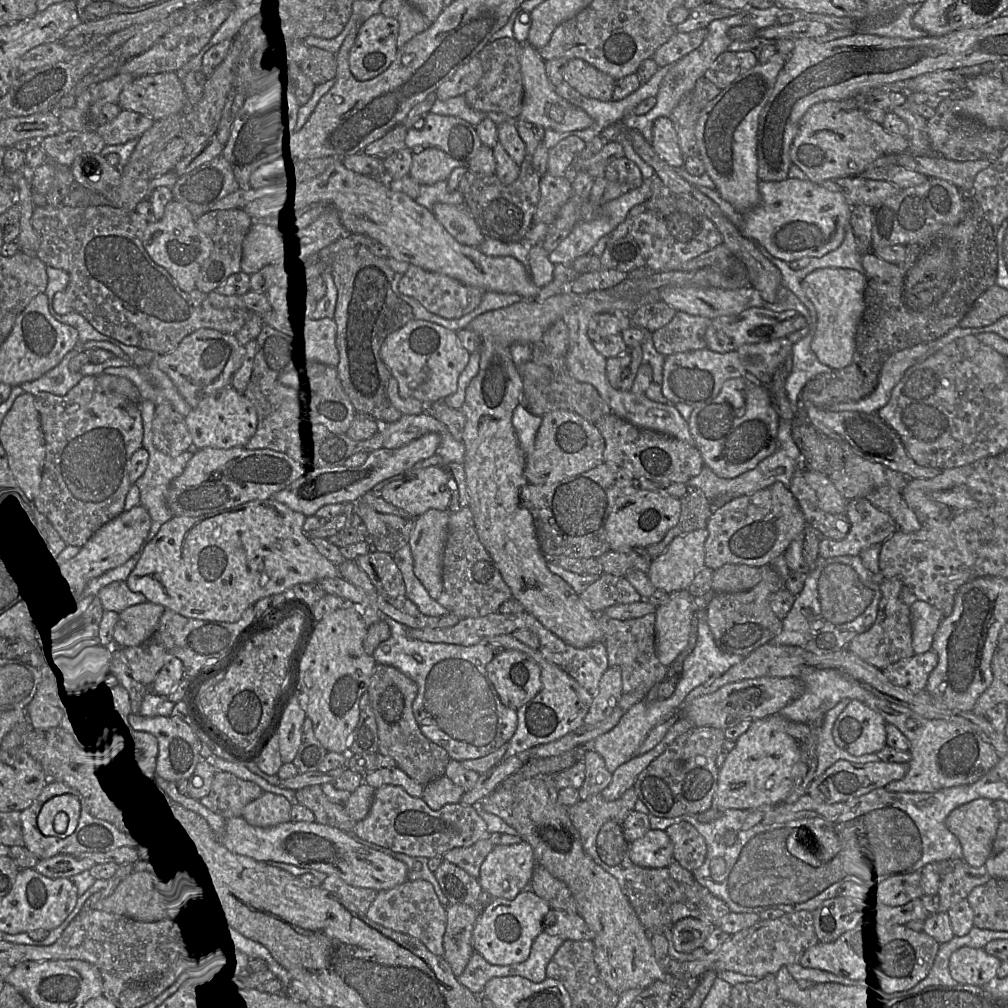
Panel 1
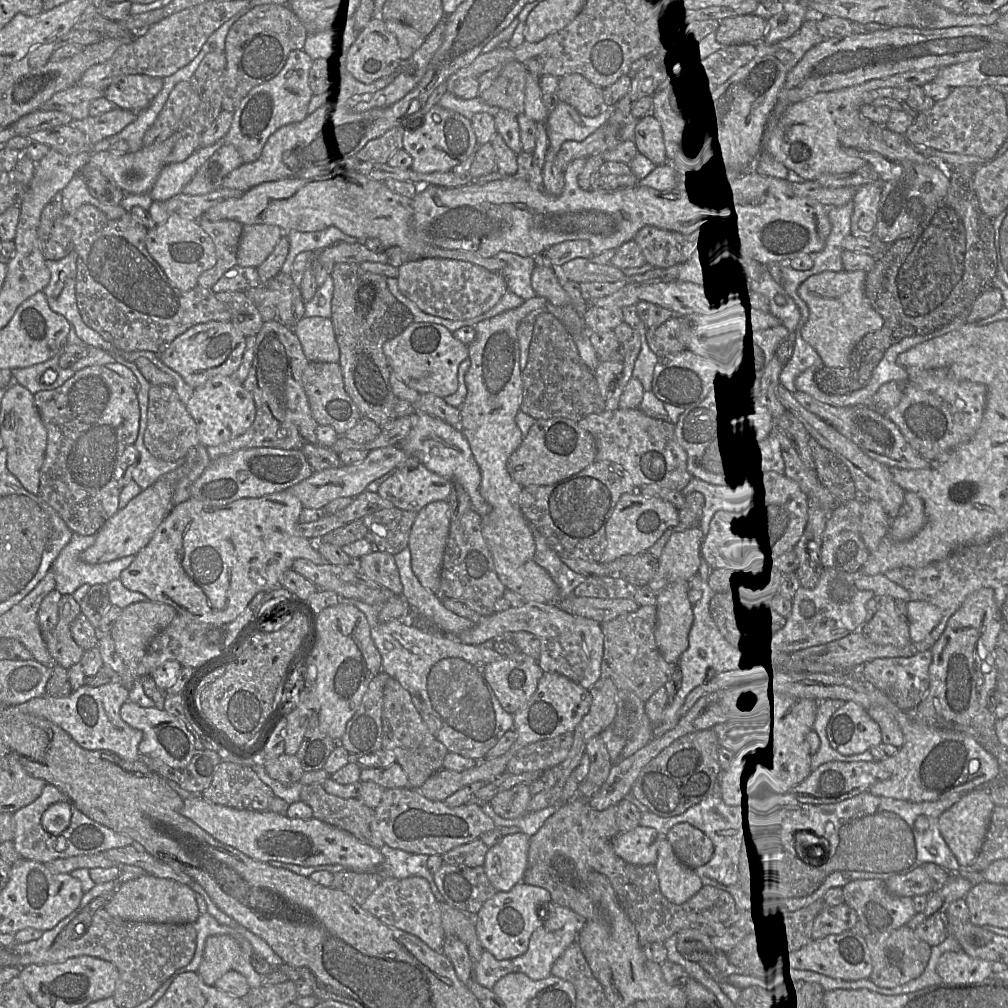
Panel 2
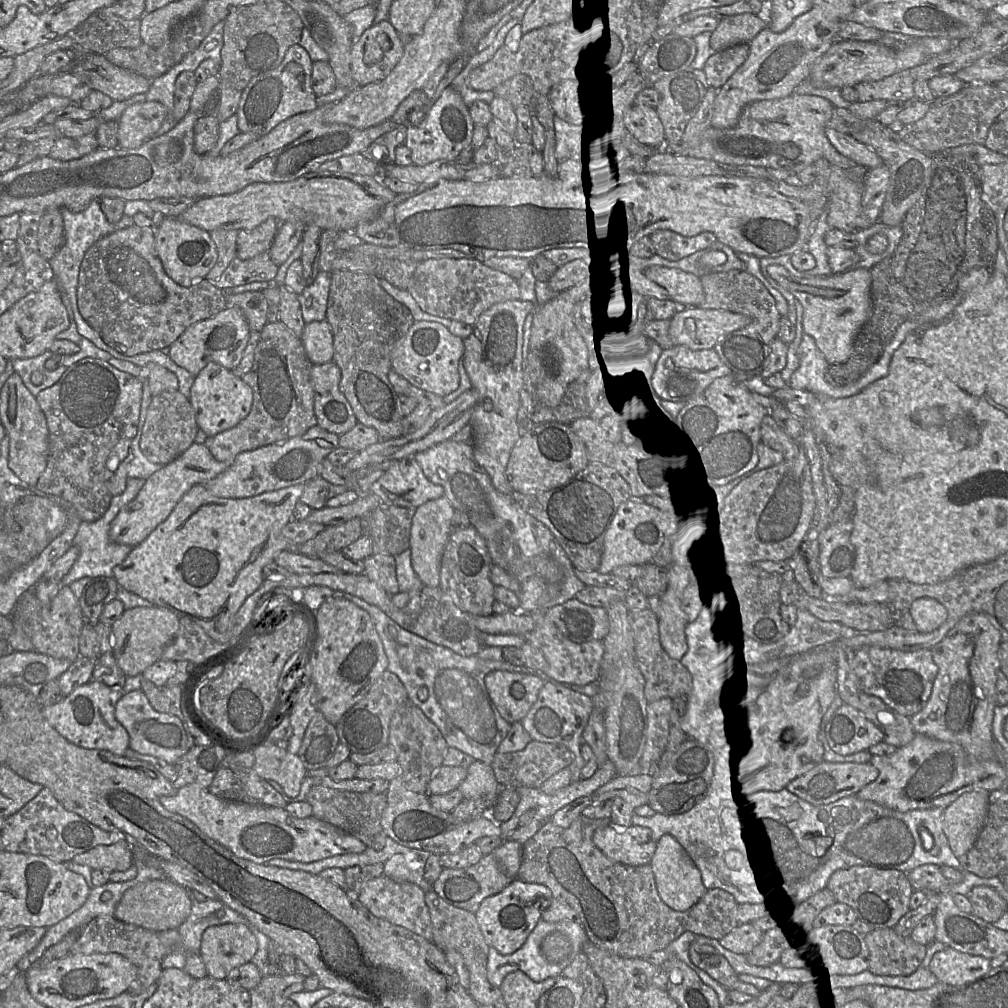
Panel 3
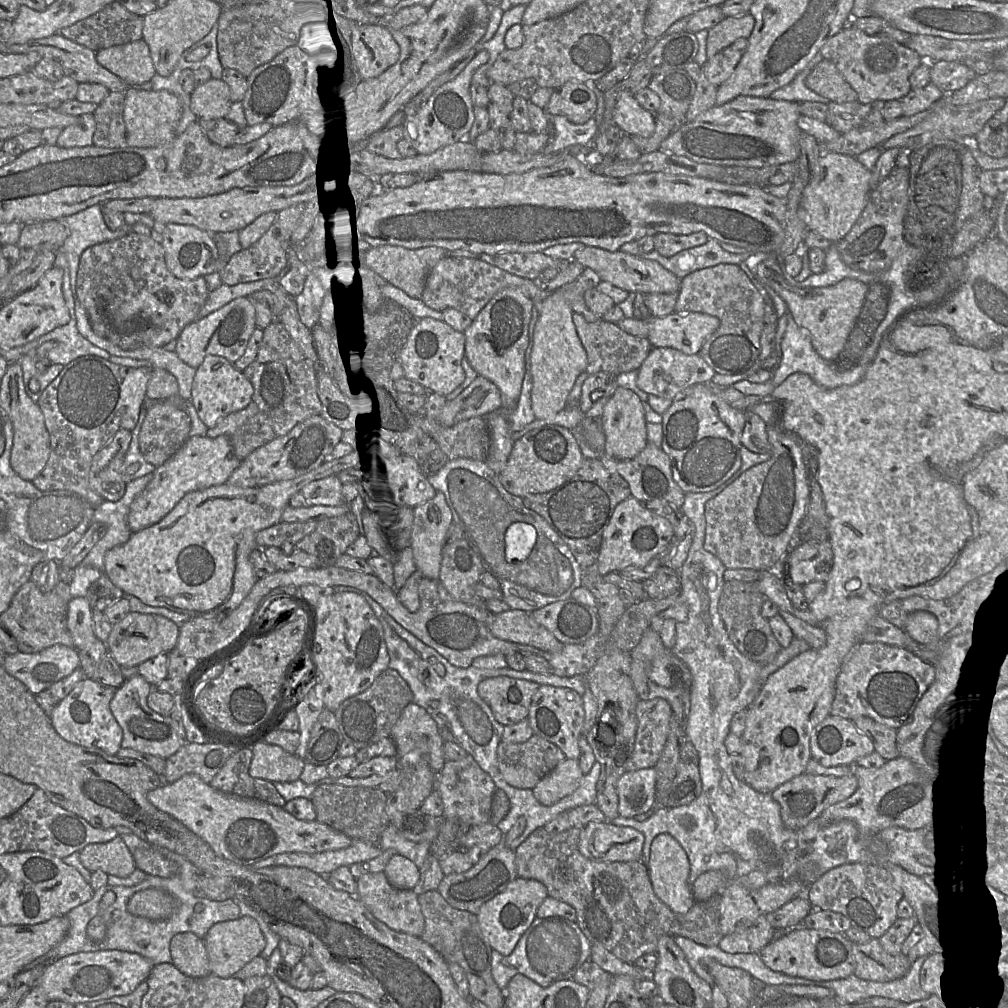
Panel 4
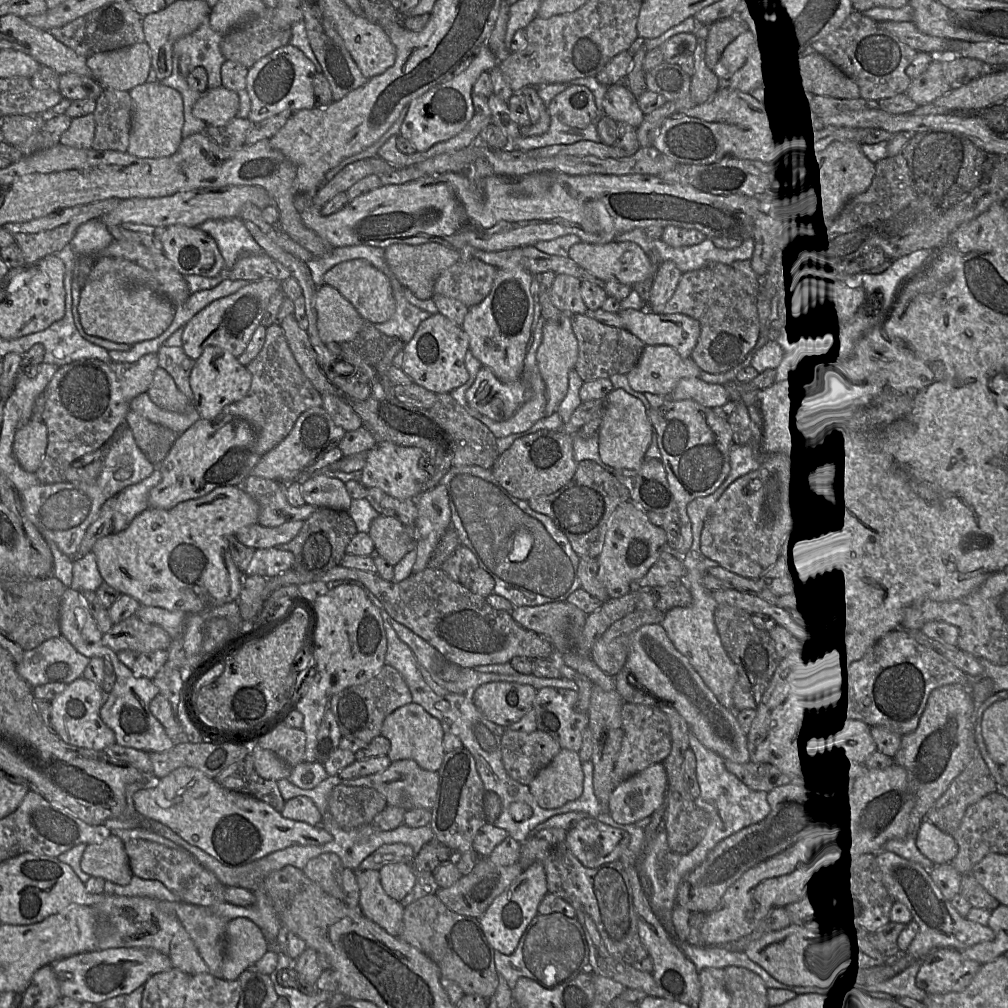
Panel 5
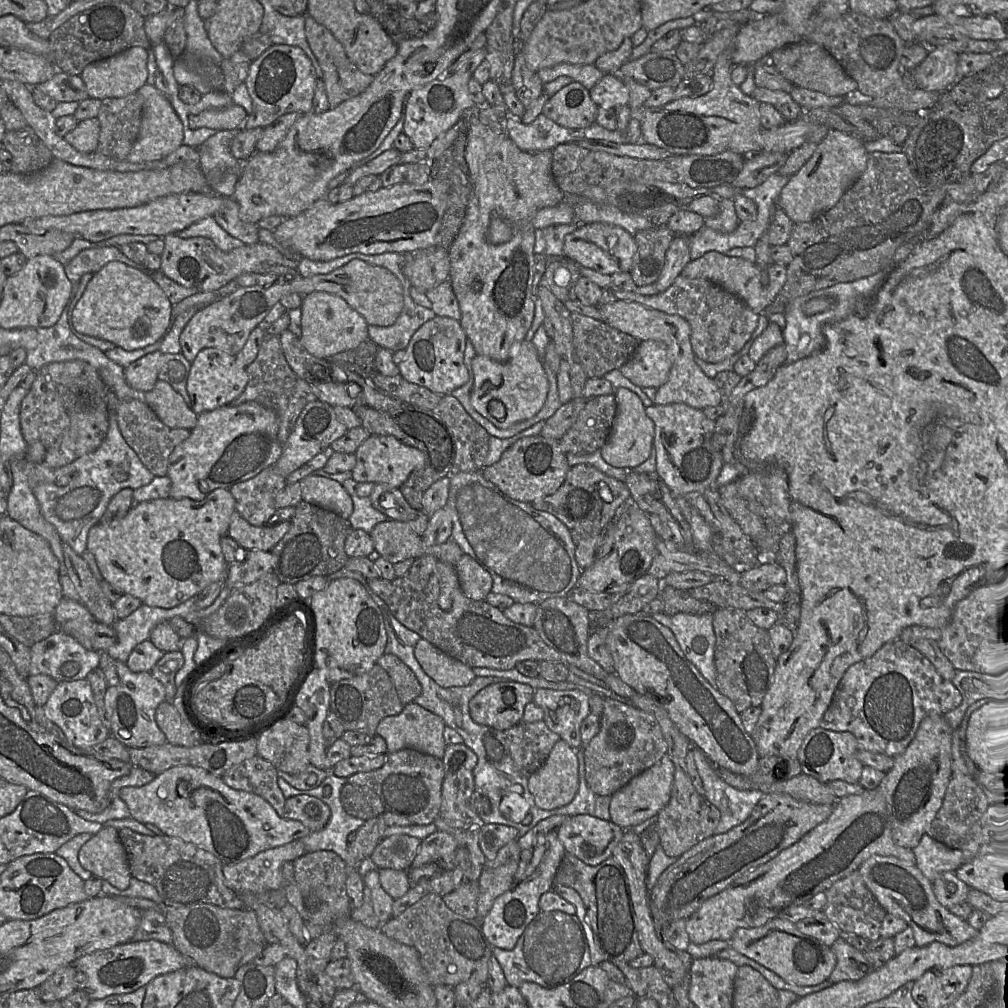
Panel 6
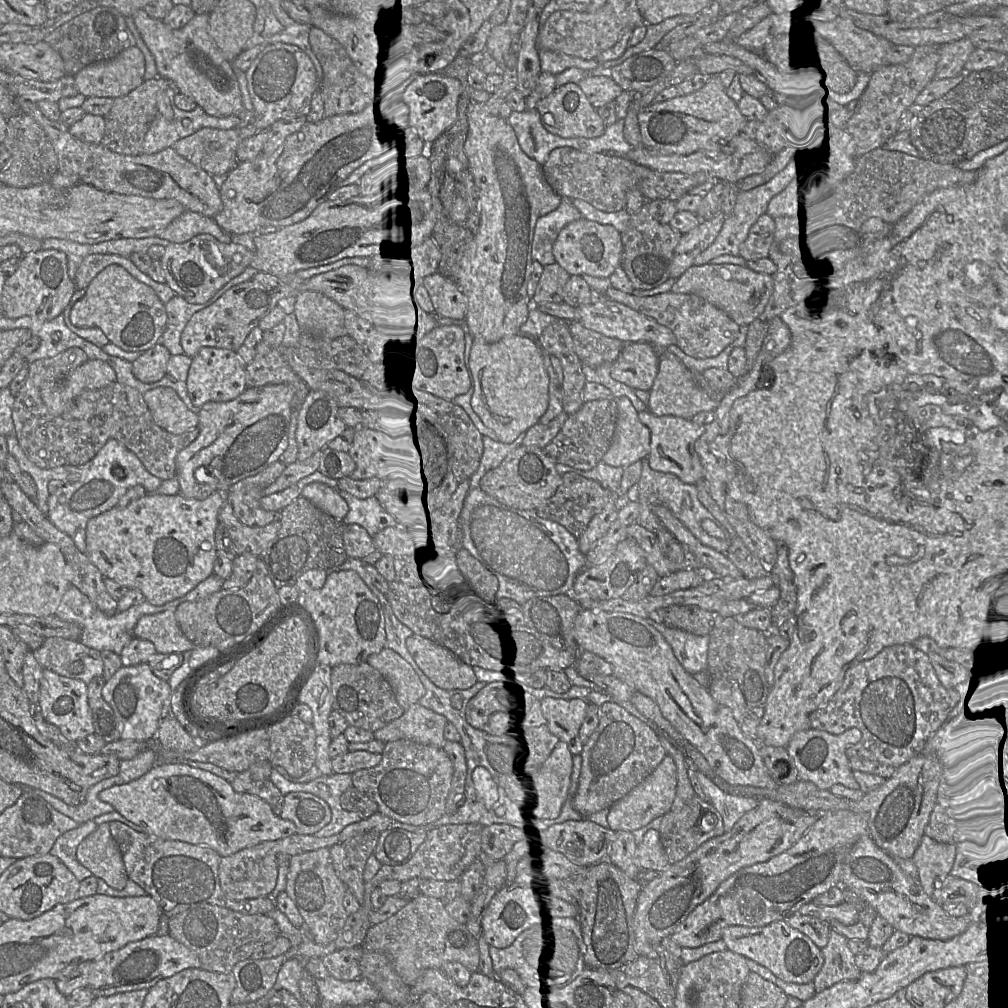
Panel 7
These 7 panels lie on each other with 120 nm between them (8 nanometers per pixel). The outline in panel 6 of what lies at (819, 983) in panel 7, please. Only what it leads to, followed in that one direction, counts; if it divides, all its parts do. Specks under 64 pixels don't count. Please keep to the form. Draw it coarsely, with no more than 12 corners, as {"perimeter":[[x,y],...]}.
{"perimeter":[[840,937],[831,946],[836,965],[828,980],[857,981],[875,968]]}

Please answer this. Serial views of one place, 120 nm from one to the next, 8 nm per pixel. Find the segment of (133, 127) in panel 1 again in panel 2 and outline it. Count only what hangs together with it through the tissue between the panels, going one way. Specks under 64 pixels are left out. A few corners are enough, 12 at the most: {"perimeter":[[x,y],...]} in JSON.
{"perimeter":[[115,107],[98,116],[73,120],[92,144],[121,132],[135,120]]}

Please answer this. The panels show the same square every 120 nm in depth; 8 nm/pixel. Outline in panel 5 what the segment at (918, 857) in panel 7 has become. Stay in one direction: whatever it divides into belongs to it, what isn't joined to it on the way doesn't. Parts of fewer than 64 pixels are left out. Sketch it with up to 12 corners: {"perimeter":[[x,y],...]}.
{"perimeter":[[925,820],[918,850],[935,866],[958,853],[954,838]]}

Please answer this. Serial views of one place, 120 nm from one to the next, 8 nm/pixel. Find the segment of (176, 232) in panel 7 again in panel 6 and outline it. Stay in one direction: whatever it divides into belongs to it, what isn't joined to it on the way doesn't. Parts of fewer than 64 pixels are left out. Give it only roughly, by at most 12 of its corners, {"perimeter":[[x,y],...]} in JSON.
{"perimeter":[[213,217],[176,233],[180,238],[209,238],[220,250],[244,243],[229,235]]}

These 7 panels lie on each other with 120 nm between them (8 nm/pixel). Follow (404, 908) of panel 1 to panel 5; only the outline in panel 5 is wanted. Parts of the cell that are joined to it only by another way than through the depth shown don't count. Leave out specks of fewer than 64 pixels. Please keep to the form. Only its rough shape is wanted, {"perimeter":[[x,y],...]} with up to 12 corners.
{"perimeter":[[379,870],[355,871],[360,911],[398,937],[405,907],[385,893]]}

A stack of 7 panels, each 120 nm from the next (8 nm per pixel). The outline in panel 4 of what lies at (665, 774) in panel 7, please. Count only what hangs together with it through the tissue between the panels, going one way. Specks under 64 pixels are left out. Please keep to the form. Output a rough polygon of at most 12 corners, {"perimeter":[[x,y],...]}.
{"perimeter":[[654,767],[625,772],[616,786],[619,815],[656,805]]}

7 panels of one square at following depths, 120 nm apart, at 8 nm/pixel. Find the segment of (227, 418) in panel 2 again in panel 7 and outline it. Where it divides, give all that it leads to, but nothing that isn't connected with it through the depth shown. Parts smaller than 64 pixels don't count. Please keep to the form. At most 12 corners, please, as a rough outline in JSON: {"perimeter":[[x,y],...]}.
{"perimeter":[[203,347],[186,380],[191,403],[227,402],[247,388],[235,351]]}

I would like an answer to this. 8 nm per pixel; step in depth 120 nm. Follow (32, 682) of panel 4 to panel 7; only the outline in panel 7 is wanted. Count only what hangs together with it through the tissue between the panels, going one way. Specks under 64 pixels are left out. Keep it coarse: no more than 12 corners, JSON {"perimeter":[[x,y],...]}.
{"perimeter":[[45,638],[33,654],[43,669],[87,685],[103,675],[101,652]]}

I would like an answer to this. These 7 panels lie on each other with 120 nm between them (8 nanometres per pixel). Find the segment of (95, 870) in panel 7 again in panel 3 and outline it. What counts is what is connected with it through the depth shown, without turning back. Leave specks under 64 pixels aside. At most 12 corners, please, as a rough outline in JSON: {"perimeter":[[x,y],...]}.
{"perimeter":[[123,840],[96,846],[72,861],[93,870],[126,871],[134,864]]}

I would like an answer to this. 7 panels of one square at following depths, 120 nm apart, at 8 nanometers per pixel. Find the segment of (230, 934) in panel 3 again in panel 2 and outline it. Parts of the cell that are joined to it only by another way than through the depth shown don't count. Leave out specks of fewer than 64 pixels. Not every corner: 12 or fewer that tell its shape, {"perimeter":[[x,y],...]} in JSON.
{"perimeter":[[210,936],[197,973],[213,986],[234,970],[240,944]]}

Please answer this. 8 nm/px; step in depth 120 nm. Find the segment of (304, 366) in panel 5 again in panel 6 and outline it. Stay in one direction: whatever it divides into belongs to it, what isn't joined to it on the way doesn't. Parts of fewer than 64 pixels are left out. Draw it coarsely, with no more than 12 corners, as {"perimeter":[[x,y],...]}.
{"perimeter":[[290,330],[280,345],[293,372],[321,402],[366,406],[352,381],[336,382],[328,359],[306,351]]}

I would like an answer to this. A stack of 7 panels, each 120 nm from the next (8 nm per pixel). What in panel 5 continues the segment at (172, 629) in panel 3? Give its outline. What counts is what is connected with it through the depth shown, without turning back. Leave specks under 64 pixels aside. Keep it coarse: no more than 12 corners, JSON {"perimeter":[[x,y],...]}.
{"perimeter":[[135,615],[102,635],[114,652],[167,650],[172,638]]}

